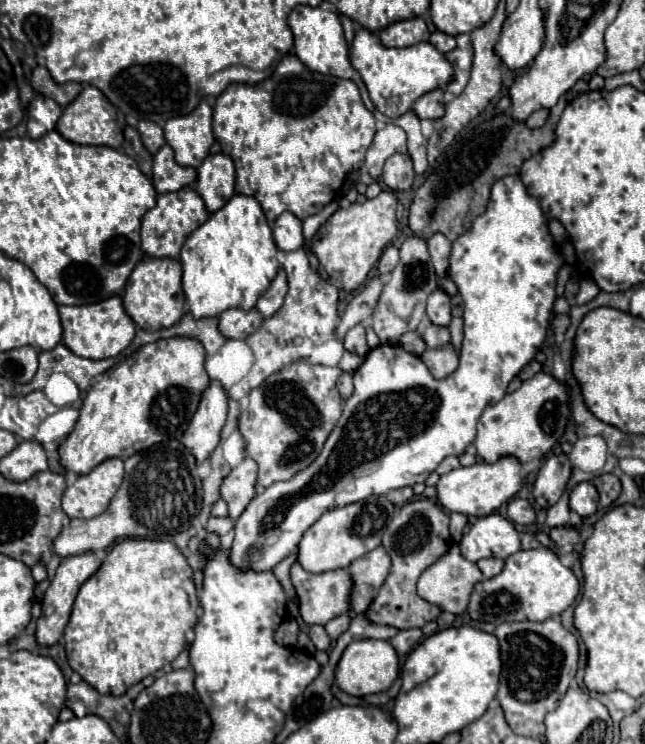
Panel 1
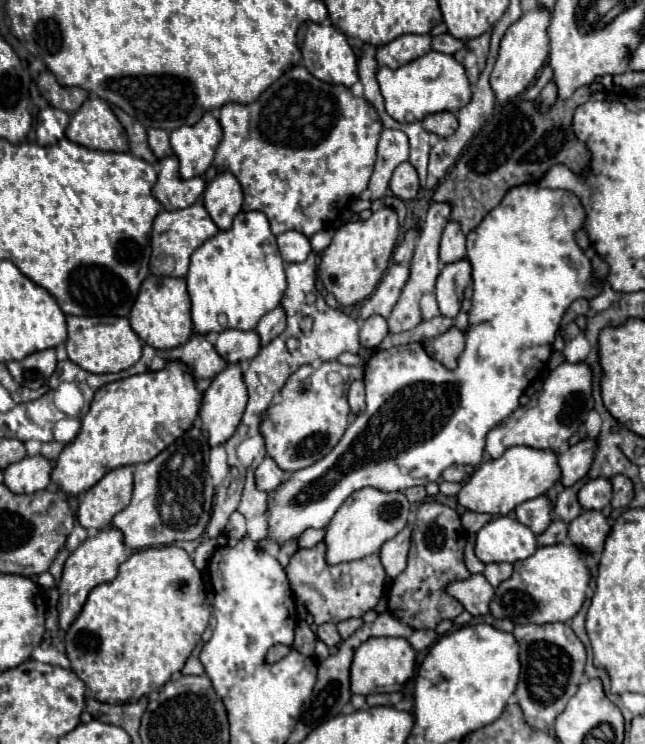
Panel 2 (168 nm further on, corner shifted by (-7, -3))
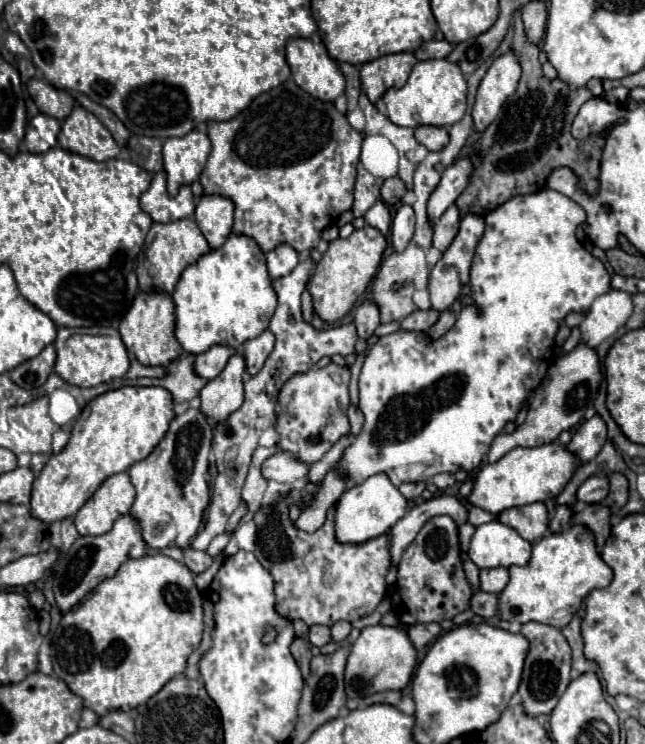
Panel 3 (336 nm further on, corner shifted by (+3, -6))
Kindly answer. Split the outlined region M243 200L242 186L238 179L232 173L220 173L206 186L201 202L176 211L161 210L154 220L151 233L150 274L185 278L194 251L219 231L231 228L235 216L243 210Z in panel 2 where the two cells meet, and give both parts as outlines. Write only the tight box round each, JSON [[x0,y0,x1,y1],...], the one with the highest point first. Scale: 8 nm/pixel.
[[201,173,243,231],[150,202,218,278]]

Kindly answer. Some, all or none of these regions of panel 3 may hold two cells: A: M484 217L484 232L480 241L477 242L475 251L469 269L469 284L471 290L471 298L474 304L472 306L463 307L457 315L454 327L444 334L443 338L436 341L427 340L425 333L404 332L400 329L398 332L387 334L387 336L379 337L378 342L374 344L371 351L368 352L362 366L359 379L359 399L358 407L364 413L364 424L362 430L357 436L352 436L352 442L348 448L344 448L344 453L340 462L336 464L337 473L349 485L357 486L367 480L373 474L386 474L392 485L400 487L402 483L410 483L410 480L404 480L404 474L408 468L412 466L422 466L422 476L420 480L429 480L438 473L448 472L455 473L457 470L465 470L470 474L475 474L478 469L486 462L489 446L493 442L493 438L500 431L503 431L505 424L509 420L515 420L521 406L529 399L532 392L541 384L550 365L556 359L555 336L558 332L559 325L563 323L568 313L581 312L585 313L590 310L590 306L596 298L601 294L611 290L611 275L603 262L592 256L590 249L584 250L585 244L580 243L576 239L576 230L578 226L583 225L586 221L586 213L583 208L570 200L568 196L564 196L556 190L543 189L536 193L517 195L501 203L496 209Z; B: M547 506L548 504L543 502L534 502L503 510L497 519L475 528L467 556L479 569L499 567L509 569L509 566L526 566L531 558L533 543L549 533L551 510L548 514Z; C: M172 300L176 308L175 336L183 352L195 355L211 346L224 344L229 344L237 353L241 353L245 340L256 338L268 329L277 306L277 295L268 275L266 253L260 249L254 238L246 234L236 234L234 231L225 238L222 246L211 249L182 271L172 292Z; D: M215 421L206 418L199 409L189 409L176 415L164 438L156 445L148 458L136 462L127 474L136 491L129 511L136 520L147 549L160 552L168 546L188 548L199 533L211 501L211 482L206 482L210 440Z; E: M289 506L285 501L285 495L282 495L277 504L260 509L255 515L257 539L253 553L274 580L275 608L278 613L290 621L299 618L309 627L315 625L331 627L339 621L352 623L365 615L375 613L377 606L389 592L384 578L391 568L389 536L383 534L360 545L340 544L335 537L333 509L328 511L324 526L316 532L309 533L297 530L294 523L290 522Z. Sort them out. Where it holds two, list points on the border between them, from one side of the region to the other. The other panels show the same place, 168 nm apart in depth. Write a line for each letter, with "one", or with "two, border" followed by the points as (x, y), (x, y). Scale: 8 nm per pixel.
A: one
B: two, border (496, 519), (510, 525), (532, 543)
C: one
D: one
E: one

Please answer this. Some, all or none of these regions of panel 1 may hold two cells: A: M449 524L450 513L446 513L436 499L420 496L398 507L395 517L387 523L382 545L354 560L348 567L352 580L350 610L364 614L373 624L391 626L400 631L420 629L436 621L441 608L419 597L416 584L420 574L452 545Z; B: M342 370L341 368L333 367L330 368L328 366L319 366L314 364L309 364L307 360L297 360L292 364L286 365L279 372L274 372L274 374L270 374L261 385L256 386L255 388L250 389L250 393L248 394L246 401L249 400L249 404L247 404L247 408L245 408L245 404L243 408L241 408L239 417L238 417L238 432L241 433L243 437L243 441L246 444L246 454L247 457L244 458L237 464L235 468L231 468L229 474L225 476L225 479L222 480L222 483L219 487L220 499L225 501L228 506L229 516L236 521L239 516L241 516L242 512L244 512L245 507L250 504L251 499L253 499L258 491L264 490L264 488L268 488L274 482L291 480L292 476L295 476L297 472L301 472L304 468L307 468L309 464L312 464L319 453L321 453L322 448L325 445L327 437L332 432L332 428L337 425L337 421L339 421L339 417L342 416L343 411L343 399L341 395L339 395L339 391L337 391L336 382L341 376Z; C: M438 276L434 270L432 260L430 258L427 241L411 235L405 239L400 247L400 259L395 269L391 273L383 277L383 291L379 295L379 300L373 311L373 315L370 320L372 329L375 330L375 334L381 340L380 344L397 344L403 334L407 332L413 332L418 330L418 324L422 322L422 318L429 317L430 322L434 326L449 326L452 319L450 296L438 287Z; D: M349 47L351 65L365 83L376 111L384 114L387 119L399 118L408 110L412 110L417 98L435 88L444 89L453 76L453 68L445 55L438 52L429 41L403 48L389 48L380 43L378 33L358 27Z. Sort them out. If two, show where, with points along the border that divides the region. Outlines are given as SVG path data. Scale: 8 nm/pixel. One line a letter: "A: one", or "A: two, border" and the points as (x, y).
A: two, border (382, 545), (389, 557), (388, 573), (364, 613)
B: two, border (247, 457), (250, 457), (257, 467), (255, 481), (255, 489), (257, 491)
C: two, border (437, 286), (426, 298), (426, 315)
D: one

